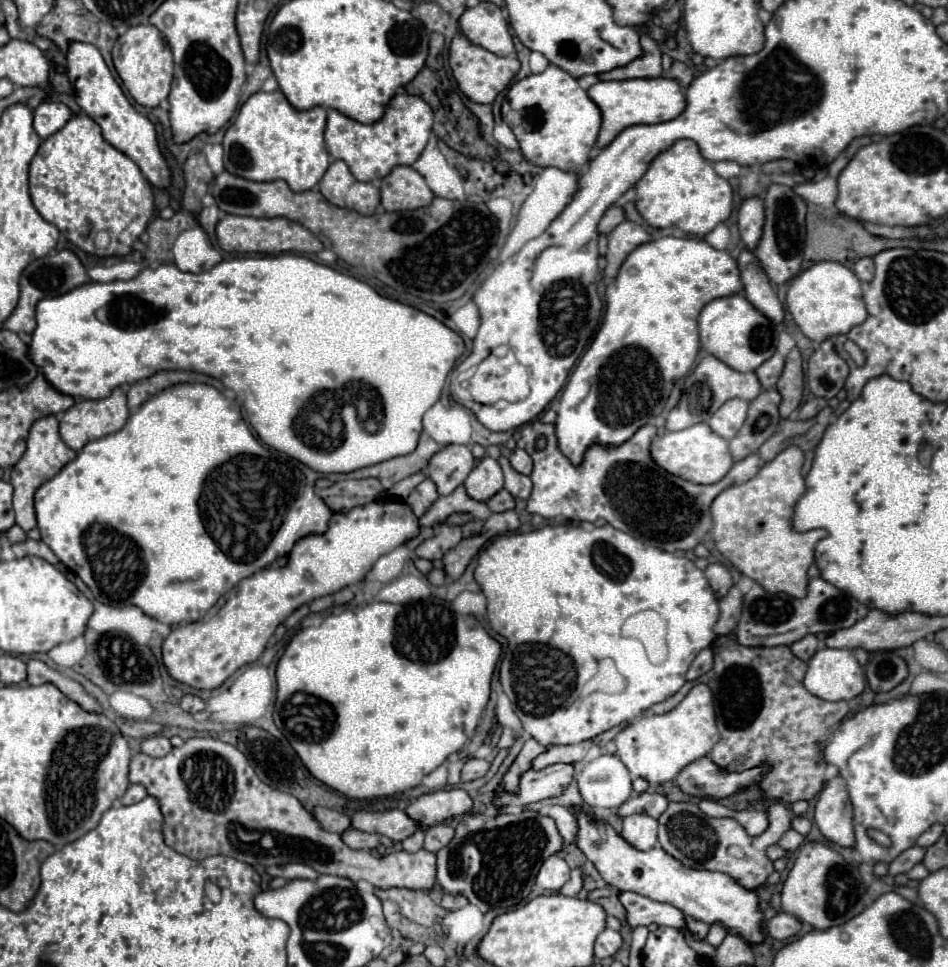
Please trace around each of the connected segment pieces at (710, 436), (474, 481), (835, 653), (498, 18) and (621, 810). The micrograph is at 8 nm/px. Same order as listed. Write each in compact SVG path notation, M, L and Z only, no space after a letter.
M706 423L692 425L684 431L674 431L674 433L668 431L662 437L656 437L652 441L650 455L652 455L654 463L660 465L670 475L676 475L686 481L700 483L700 485L718 483L734 465L734 459L728 453L728 441L724 437L716 435Z
M492 457L480 459L472 473L466 477L464 487L472 499L486 503L492 495L504 489L504 477L498 461Z
M818 649L808 661L804 687L824 701L858 697L866 687L866 677L850 649Z
M480 3L472 9L466 9L460 17L460 33L478 47L492 51L494 55L508 57L514 53L512 37L506 29L500 7L494 3Z
M646 791L646 793L640 793L640 795L628 799L626 803L622 803L618 807L618 815L628 817L632 813L646 813L646 815L658 819L666 811L666 807L668 807L668 799L662 793Z

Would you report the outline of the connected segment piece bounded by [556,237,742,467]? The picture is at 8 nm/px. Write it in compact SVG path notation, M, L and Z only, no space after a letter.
M662 237L658 241L648 241L640 247L636 247L636 251L632 251L628 255L628 259L622 263L616 279L606 287L606 313L604 313L604 319L602 319L602 325L600 325L600 331L596 333L592 345L588 347L588 351L582 355L580 363L576 365L574 373L570 375L568 383L564 385L564 391L562 391L562 397L560 397L560 409L558 409L558 417L556 417L556 439L558 439L558 447L560 451L570 459L572 465L580 465L582 459L584 459L584 453L588 451L588 447L592 445L604 445L604 447L618 447L622 443L626 443L628 439L632 439L632 435L644 427L648 423L648 419L654 419L662 413L666 401L668 401L668 395L674 387L674 381L678 381L680 377L684 377L694 361L696 361L696 355L698 355L698 349L700 349L700 339L698 339L698 315L702 311L702 307L706 303L710 303L712 299L718 299L718 297L728 297L728 295L734 295L734 293L740 293L742 291L742 281L740 281L740 271L738 271L738 265L736 265L736 259L728 253L728 251L718 251L714 247L710 247L704 239L694 239L694 237Z

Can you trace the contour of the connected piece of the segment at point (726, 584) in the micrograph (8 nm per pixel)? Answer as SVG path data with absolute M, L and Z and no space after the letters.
M718 563L708 565L704 569L704 575L706 575L706 579L718 599L722 599L728 593L728 589L732 587L732 577L724 565L718 565Z

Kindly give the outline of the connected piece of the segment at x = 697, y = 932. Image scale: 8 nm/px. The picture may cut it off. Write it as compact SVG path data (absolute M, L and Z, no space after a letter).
M684 917L684 919L686 919L686 927L688 927L692 939L696 939L696 941L706 941L706 935L708 935L708 931L710 931L710 925L708 925L708 923L702 923L702 921L696 921L696 919L692 919L692 917Z

